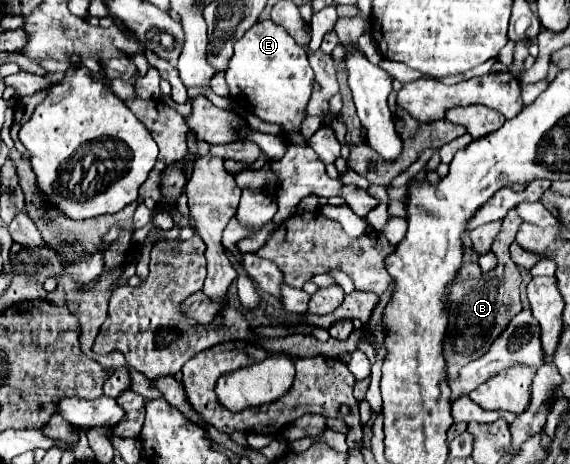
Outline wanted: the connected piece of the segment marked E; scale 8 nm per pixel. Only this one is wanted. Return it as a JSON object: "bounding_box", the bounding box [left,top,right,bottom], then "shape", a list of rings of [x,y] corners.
{"bounding_box":[225,20,315,146],"shape":[[[259,20],[253,24],[245,38],[235,44],[235,54],[225,72],[231,98],[243,108],[257,114],[261,120],[281,126],[285,138],[293,144],[307,146],[307,138],[301,134],[301,124],[307,116],[305,108],[313,92],[315,74],[309,66],[305,48],[299,48],[295,40],[275,22]]]}

